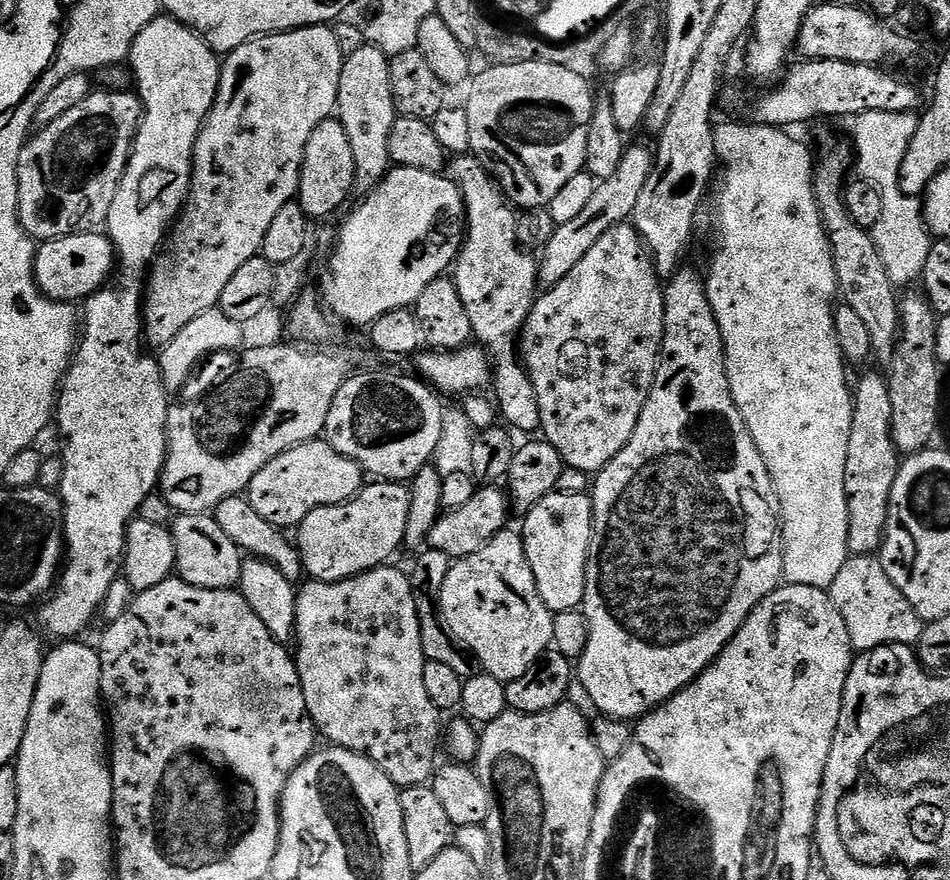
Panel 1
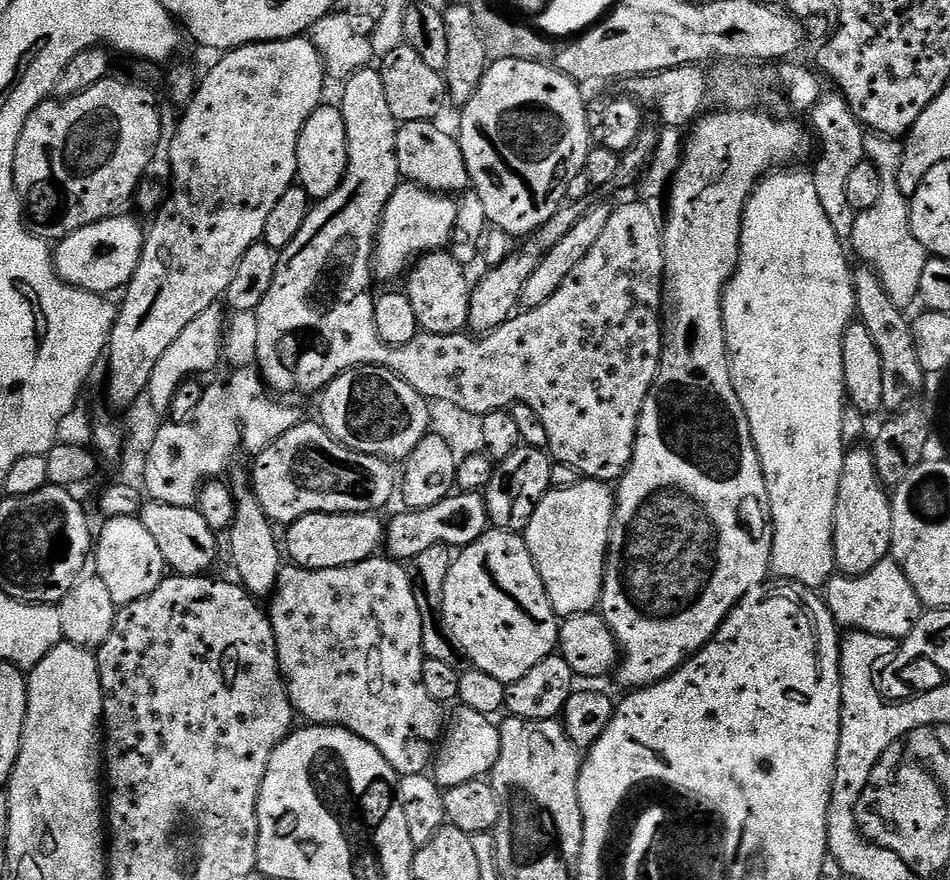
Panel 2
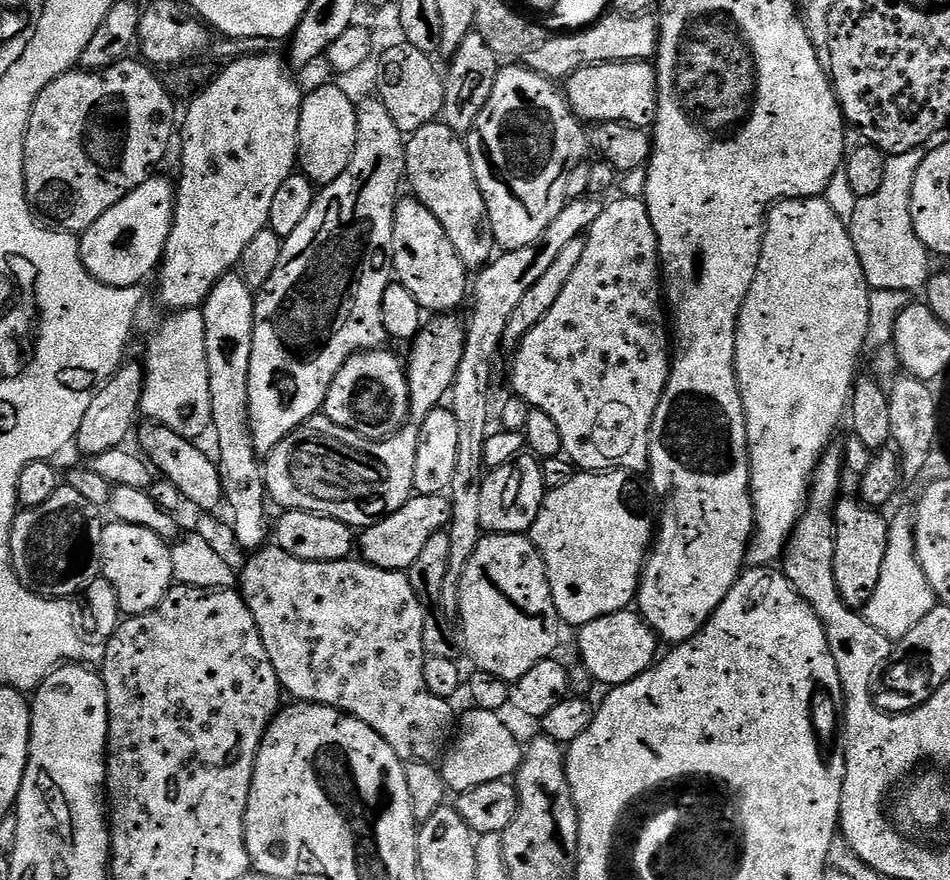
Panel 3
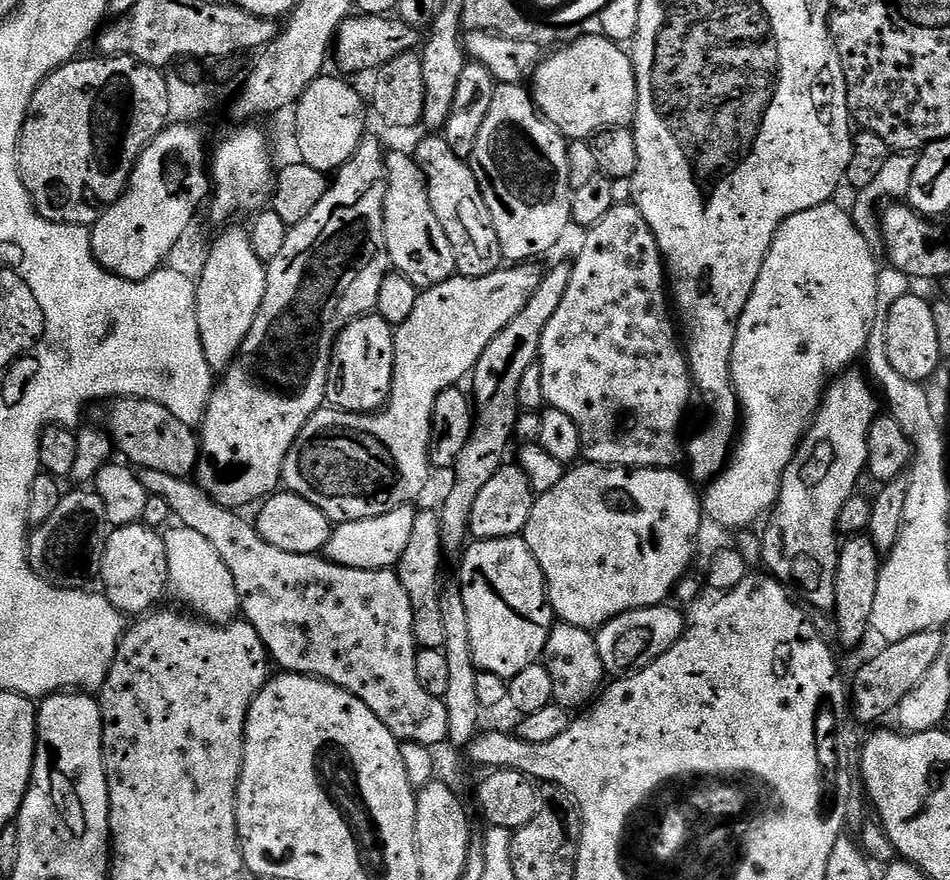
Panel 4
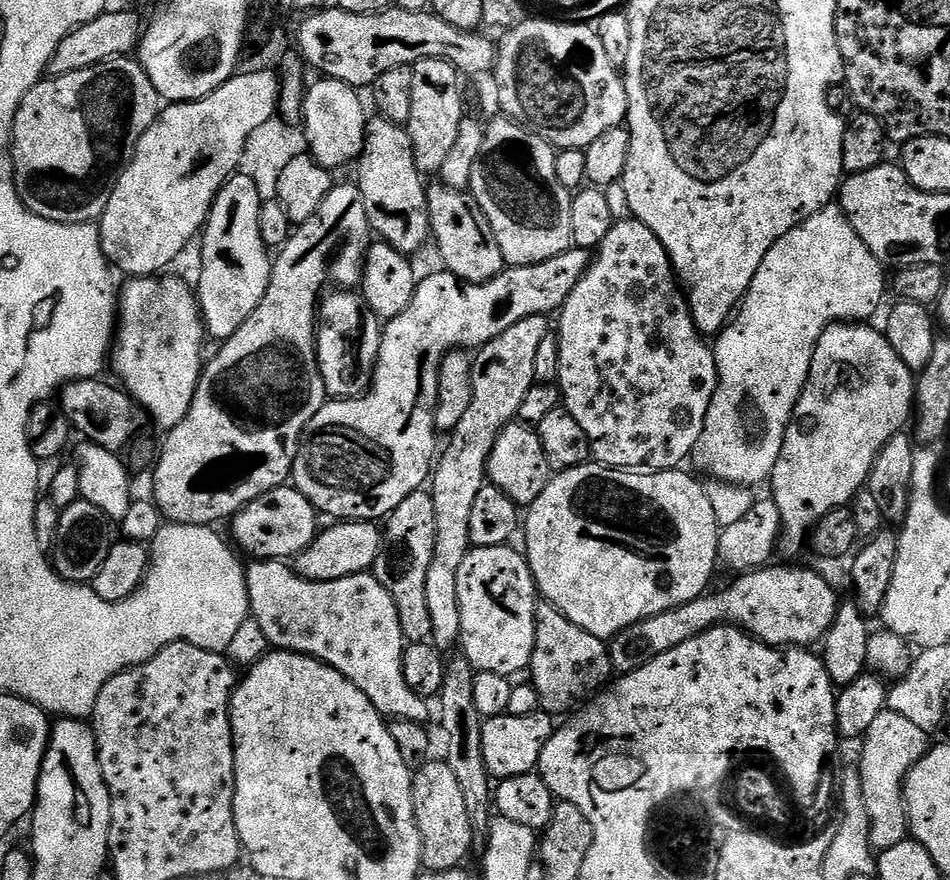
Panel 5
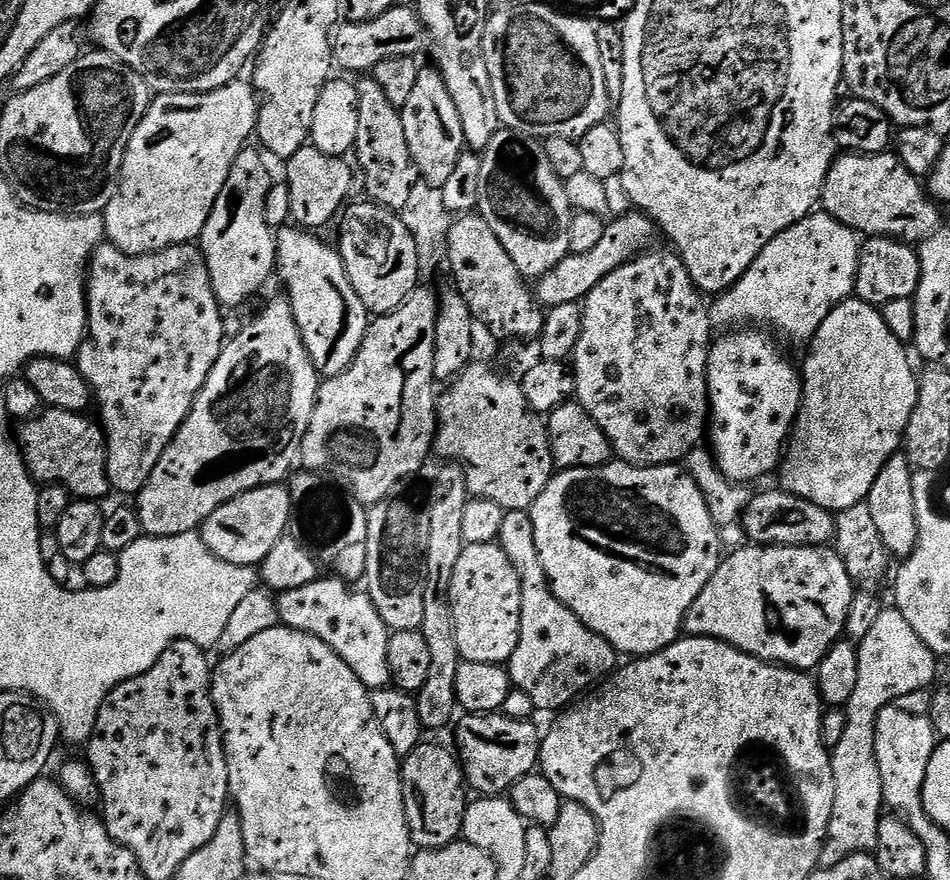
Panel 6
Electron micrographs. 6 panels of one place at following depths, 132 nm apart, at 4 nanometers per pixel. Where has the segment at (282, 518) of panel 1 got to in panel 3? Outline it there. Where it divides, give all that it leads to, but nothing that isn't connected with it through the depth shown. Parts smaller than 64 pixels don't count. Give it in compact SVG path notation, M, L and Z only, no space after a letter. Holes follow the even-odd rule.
M317 414L298 426L267 455L263 465L264 484L268 487L271 503L281 504L281 509L316 512L319 516L340 520L353 530L363 530L402 510L402 506L412 499L419 441L419 427L412 422L405 424L387 440L368 440L354 430L346 430L346 426L330 422L328 416Z

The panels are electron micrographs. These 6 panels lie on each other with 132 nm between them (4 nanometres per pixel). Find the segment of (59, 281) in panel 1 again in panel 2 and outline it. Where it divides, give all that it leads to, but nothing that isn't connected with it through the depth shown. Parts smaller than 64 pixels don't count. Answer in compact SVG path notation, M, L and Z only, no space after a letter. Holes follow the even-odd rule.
M117 214L109 220L99 220L97 224L86 226L82 230L74 230L74 234L65 236L54 248L56 272L63 278L65 284L81 288L83 292L98 292L101 294L119 293L132 280L134 270L138 270L140 255L144 252L146 239L145 225L140 225L132 216Z

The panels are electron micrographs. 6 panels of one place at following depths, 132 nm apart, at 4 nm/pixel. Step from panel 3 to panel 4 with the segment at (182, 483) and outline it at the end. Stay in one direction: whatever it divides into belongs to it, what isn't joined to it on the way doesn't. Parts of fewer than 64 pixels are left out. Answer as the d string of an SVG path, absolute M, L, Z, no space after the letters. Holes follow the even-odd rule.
M116 398L111 401L111 404L112 409L108 412L106 431L112 438L115 451L119 455L121 452L125 456L121 457L129 465L135 466L140 470L146 468L150 470L162 470L162 474L174 474L175 476L185 478L191 477L195 473L196 462L200 458L200 441L194 429L186 426L186 422L178 422L178 418L174 418L174 414L170 414L170 410L166 410L166 406L162 406L158 402Z

